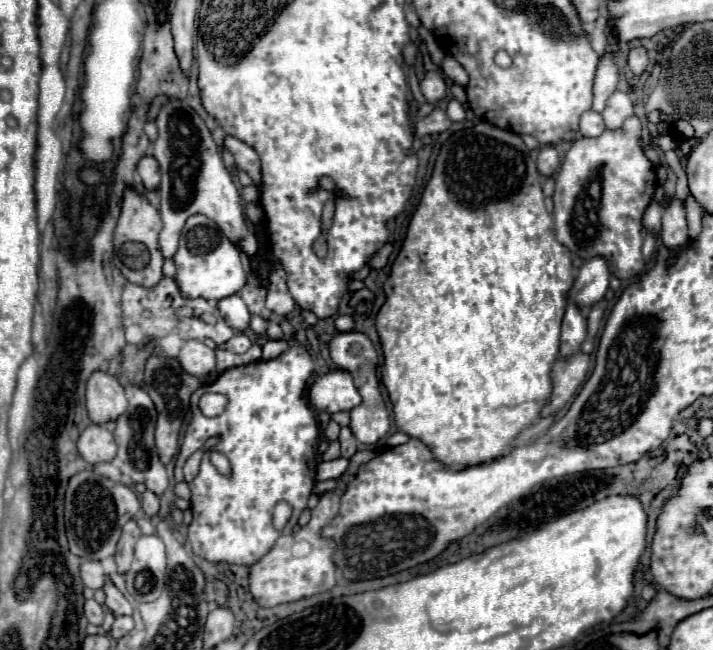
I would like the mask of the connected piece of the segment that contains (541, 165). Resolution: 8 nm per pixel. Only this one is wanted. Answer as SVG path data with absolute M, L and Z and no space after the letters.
M552 145L540 147L540 151L538 151L538 171L542 175L550 177L550 175L554 175L554 171L558 169L558 165L560 165L558 151Z

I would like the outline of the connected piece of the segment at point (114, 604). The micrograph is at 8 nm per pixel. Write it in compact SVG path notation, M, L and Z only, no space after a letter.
M106 579L106 583L104 583L102 589L106 593L106 605L108 605L108 609L112 609L116 615L132 615L134 607L126 601L126 597L118 591L118 587L110 579Z

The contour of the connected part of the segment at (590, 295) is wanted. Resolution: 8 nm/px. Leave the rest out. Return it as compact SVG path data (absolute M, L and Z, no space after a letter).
M596 255L580 267L576 275L576 283L568 295L570 299L574 299L574 303L580 303L580 307L594 305L604 297L608 283L610 283L608 263L604 257Z

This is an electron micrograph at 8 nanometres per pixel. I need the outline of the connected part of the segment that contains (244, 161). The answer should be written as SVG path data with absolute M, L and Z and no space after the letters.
M230 135L224 137L224 147L234 155L236 167L246 171L252 177L254 185L258 187L260 185L260 159L258 159L258 153L250 145L246 145L244 141L240 141L236 137L230 137Z

